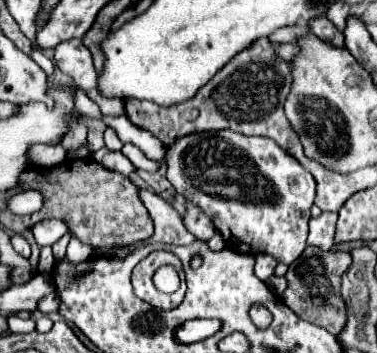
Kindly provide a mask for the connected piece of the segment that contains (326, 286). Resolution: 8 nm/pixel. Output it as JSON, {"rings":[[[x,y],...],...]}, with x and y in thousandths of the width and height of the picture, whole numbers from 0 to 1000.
{"rings":[[[809,700],[804,722],[767,751],[767,768],[756,779],[761,819],[745,836],[751,858],[788,887],[798,904],[825,909],[846,926],[862,926],[883,949],[899,949],[915,915],[915,881],[910,881],[910,847],[899,836],[899,790],[910,768],[931,751],[931,722],[915,711],[857,711],[846,700]]]}

